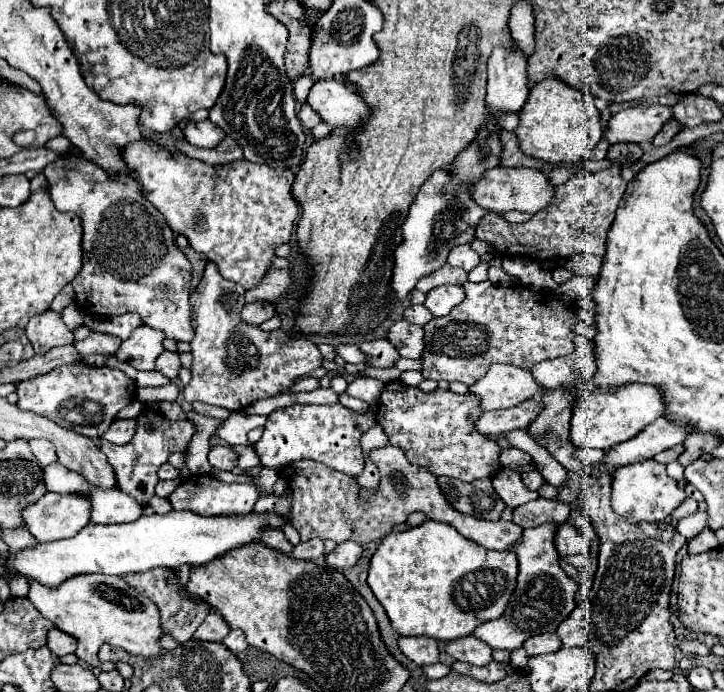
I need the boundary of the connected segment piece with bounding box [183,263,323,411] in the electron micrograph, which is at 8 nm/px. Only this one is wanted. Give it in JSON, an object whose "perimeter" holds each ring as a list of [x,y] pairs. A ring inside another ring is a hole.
{"perimeter":[[[207,263],[205,275],[191,293],[191,323],[193,323],[193,339],[191,339],[191,383],[183,387],[185,401],[203,401],[209,405],[219,405],[229,411],[241,411],[247,405],[285,393],[289,387],[293,387],[301,377],[313,373],[317,367],[323,365],[323,357],[317,349],[317,345],[307,335],[289,335],[281,329],[275,331],[263,331],[259,327],[249,327],[241,323],[241,307],[245,299],[245,289],[239,283],[225,281],[213,263]]]}

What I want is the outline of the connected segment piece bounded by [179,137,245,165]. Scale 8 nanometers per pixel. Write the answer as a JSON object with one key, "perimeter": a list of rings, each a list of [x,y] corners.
{"perimeter":[[[225,137],[215,149],[199,149],[199,147],[193,147],[191,143],[179,143],[179,149],[189,157],[201,159],[203,163],[209,163],[209,165],[227,165],[231,161],[245,159],[241,147],[237,147],[237,141],[229,137]]]}

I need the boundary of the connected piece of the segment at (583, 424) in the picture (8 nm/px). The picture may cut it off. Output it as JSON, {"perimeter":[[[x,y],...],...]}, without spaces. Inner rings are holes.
{"perimeter":[[[625,383],[609,387],[605,393],[587,393],[579,395],[575,401],[575,411],[571,419],[571,441],[577,447],[597,447],[611,449],[619,443],[633,439],[649,423],[665,415],[665,401],[661,399],[659,387],[645,383]]]}

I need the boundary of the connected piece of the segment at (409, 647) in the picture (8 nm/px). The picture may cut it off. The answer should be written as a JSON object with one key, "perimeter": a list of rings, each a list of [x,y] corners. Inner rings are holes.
{"perimeter":[[[399,637],[399,647],[419,667],[439,663],[439,645],[431,637]]]}

